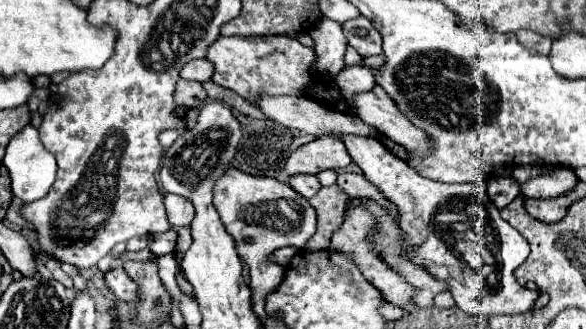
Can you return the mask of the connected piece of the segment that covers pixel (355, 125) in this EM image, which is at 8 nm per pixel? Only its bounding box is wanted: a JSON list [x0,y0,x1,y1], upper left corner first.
[257,95,377,137]

